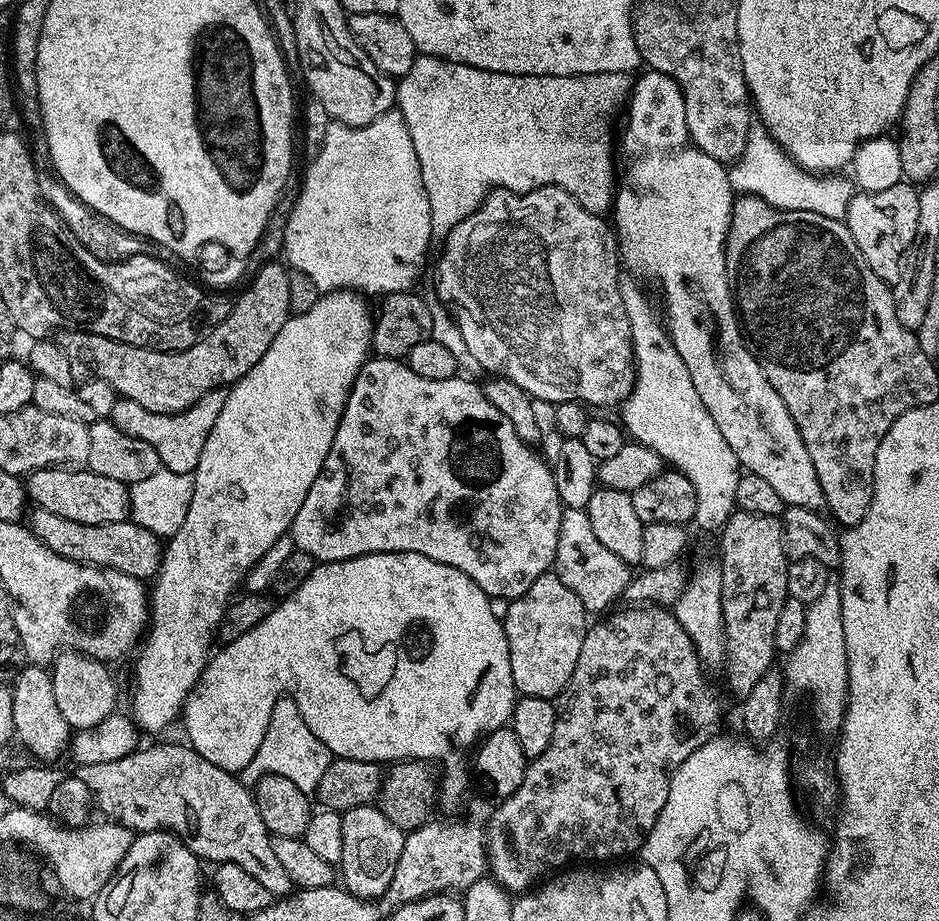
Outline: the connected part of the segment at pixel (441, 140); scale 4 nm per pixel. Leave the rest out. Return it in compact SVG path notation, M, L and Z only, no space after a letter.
M417 55L414 66L410 66L405 76L399 77L395 107L405 116L405 124L409 127L411 141L414 142L415 153L418 154L423 185L426 186L426 195L430 200L430 226L433 237L448 236L450 230L454 230L454 226L462 222L462 218L478 210L478 206L494 188L505 188L511 192L529 192L553 184L556 188L566 190L566 194L570 194L586 210L590 210L590 214L604 216L613 207L617 189L614 180L612 184L612 136L608 133L608 112L625 103L633 83L633 77L627 72L599 72L585 76L519 76L482 70L453 60L443 60L437 56Z

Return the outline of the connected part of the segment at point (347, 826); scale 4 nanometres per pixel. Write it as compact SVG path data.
M375 803L354 806L342 815L342 858L338 865L343 887L363 900L375 900L386 894L394 878L394 866L406 856L406 833L398 830Z

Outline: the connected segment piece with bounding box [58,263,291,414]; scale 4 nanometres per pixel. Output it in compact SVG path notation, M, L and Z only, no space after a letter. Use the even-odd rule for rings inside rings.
M283 263L264 264L256 272L252 285L229 307L228 317L213 328L207 329L190 350L181 352L155 352L152 348L139 348L126 342L118 342L114 338L106 338L93 332L79 332L77 328L61 331L58 336L60 348L73 366L85 364L91 375L97 380L110 382L117 397L138 402L138 406L146 406L146 410L154 410L158 414L174 414L194 406L198 398L210 394L215 388L227 389L237 384L258 362L262 362L262 354L270 350L270 342L274 342L278 330L287 322L290 315L290 282L289 269Z

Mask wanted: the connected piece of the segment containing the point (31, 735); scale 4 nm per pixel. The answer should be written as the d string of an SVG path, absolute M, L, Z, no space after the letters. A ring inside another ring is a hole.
M25 665L10 689L13 696L13 730L15 739L24 743L24 748L40 762L56 762L60 755L67 753L74 735L68 727L66 718L62 718L62 710L58 710L58 702L54 699L54 682L51 673L41 665Z

